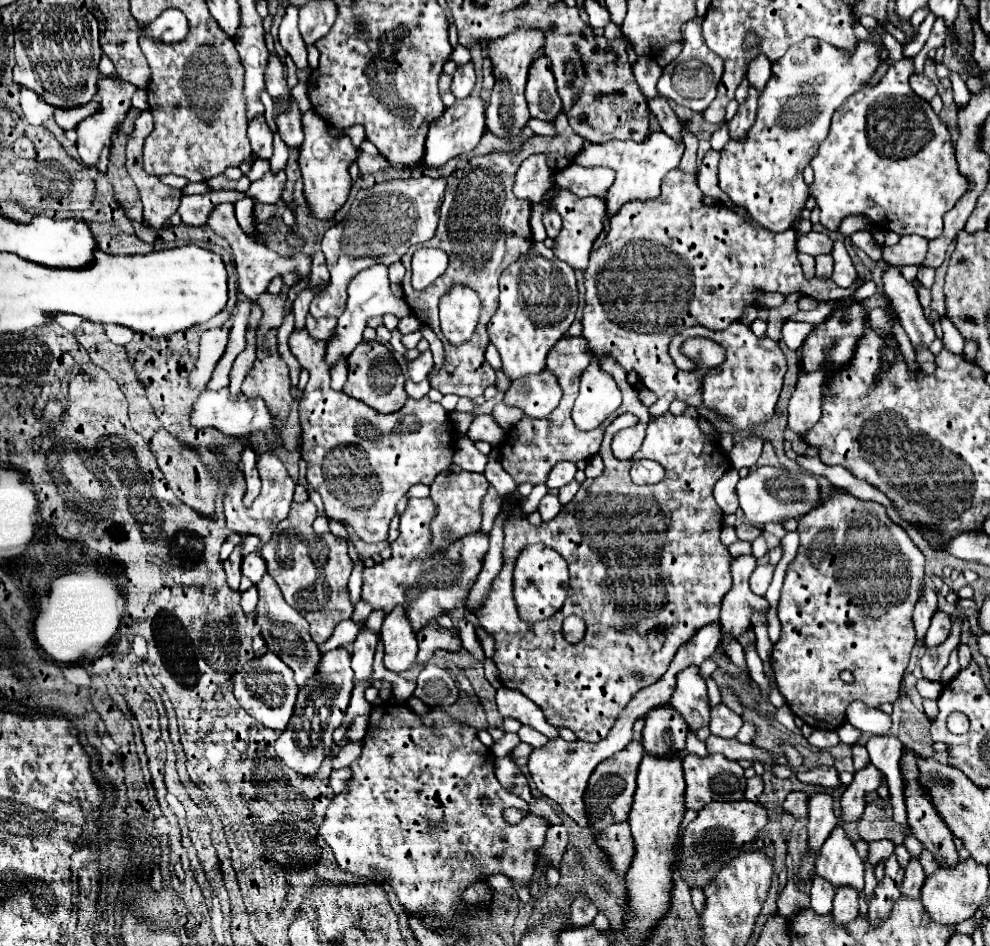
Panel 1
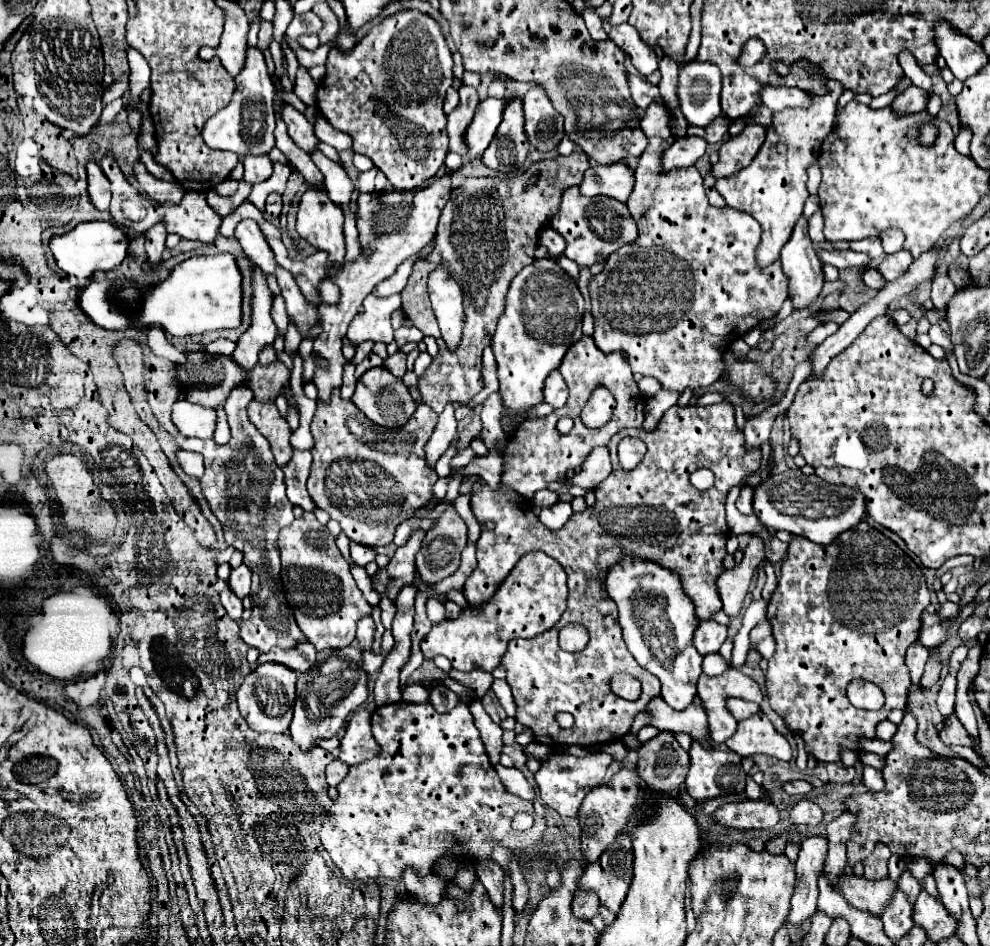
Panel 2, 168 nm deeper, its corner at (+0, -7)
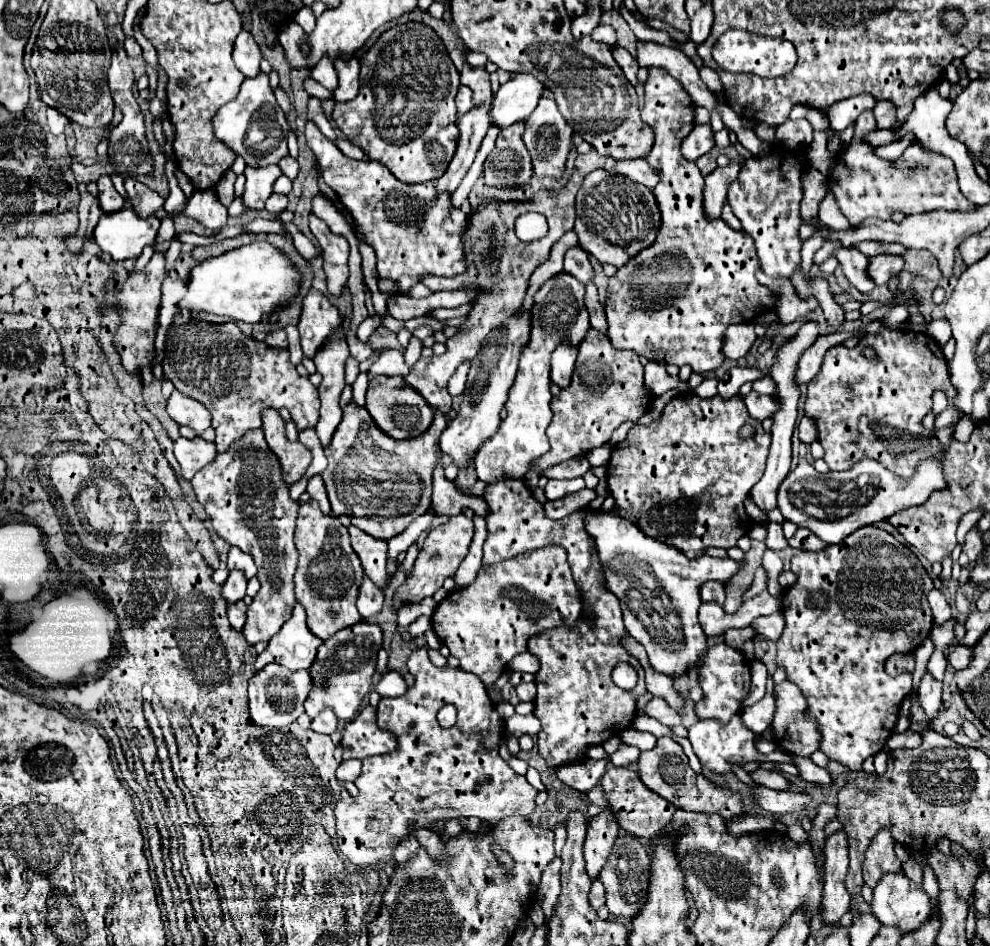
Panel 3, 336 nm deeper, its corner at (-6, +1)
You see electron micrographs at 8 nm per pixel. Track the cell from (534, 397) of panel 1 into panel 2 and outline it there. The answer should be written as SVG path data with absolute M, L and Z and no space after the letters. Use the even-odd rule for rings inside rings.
M552 371L552 375L548 375L546 385L544 385L544 403L552 405L554 409L564 407L568 399L568 387L560 375L560 371Z

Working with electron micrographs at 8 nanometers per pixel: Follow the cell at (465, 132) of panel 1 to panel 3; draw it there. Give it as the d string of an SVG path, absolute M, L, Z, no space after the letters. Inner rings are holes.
M528 73L514 75L494 95L494 103L492 103L494 123L504 129L512 123L524 121L536 109L544 91L546 85L540 83L534 75Z

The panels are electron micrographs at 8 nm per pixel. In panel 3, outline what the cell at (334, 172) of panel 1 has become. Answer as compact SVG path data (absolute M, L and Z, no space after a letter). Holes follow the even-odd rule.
M310 215L310 231L320 243L322 259L324 259L324 271L328 281L328 291L332 297L340 297L346 289L348 281L348 241L342 235L334 235L330 227L320 221L318 217Z

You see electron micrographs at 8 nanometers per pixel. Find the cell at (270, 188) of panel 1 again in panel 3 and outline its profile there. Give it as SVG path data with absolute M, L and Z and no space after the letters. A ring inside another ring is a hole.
M274 193L274 195L266 201L266 211L268 211L268 213L280 213L280 211L286 209L286 203L288 203L288 197L286 197L286 195Z

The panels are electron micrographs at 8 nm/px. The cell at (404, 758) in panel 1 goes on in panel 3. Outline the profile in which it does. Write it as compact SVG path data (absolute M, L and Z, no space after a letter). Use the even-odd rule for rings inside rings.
M424 647L412 651L412 655L408 657L408 671L414 675L415 683L408 687L406 695L396 699L380 697L380 703L376 707L376 723L380 729L396 735L396 749L392 753L366 757L362 761L362 775L354 781L360 789L360 795L340 801L334 809L338 847L354 865L390 863L394 859L394 847L406 835L410 835L410 821L416 821L418 827L428 827L432 821L474 815L494 825L508 815L528 817L536 809L534 797L538 791L526 781L526 777L514 773L498 753L506 725L498 715L496 703L490 699L486 687L482 687L482 681L462 669L432 665ZM446 703L452 703L458 709L458 721L450 729L442 729L436 721L436 713Z

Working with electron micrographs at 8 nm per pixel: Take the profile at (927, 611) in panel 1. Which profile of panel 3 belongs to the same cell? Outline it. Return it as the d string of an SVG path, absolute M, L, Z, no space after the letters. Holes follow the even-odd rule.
M928 673L924 675L922 683L920 683L920 691L918 691L918 703L922 705L922 711L926 715L926 719L932 723L940 711L942 705L942 683L934 681Z

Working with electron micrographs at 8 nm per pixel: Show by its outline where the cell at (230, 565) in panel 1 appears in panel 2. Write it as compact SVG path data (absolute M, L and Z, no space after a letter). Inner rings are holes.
M226 585L222 591L220 591L220 599L222 599L222 605L226 609L226 613L232 617L232 619L240 619L242 617L242 601L232 593L232 589Z

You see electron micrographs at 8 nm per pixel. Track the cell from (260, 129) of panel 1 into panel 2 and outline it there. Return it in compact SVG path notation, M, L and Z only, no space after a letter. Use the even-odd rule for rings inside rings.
M246 155L244 157L244 181L260 183L272 175L272 161L268 155Z

